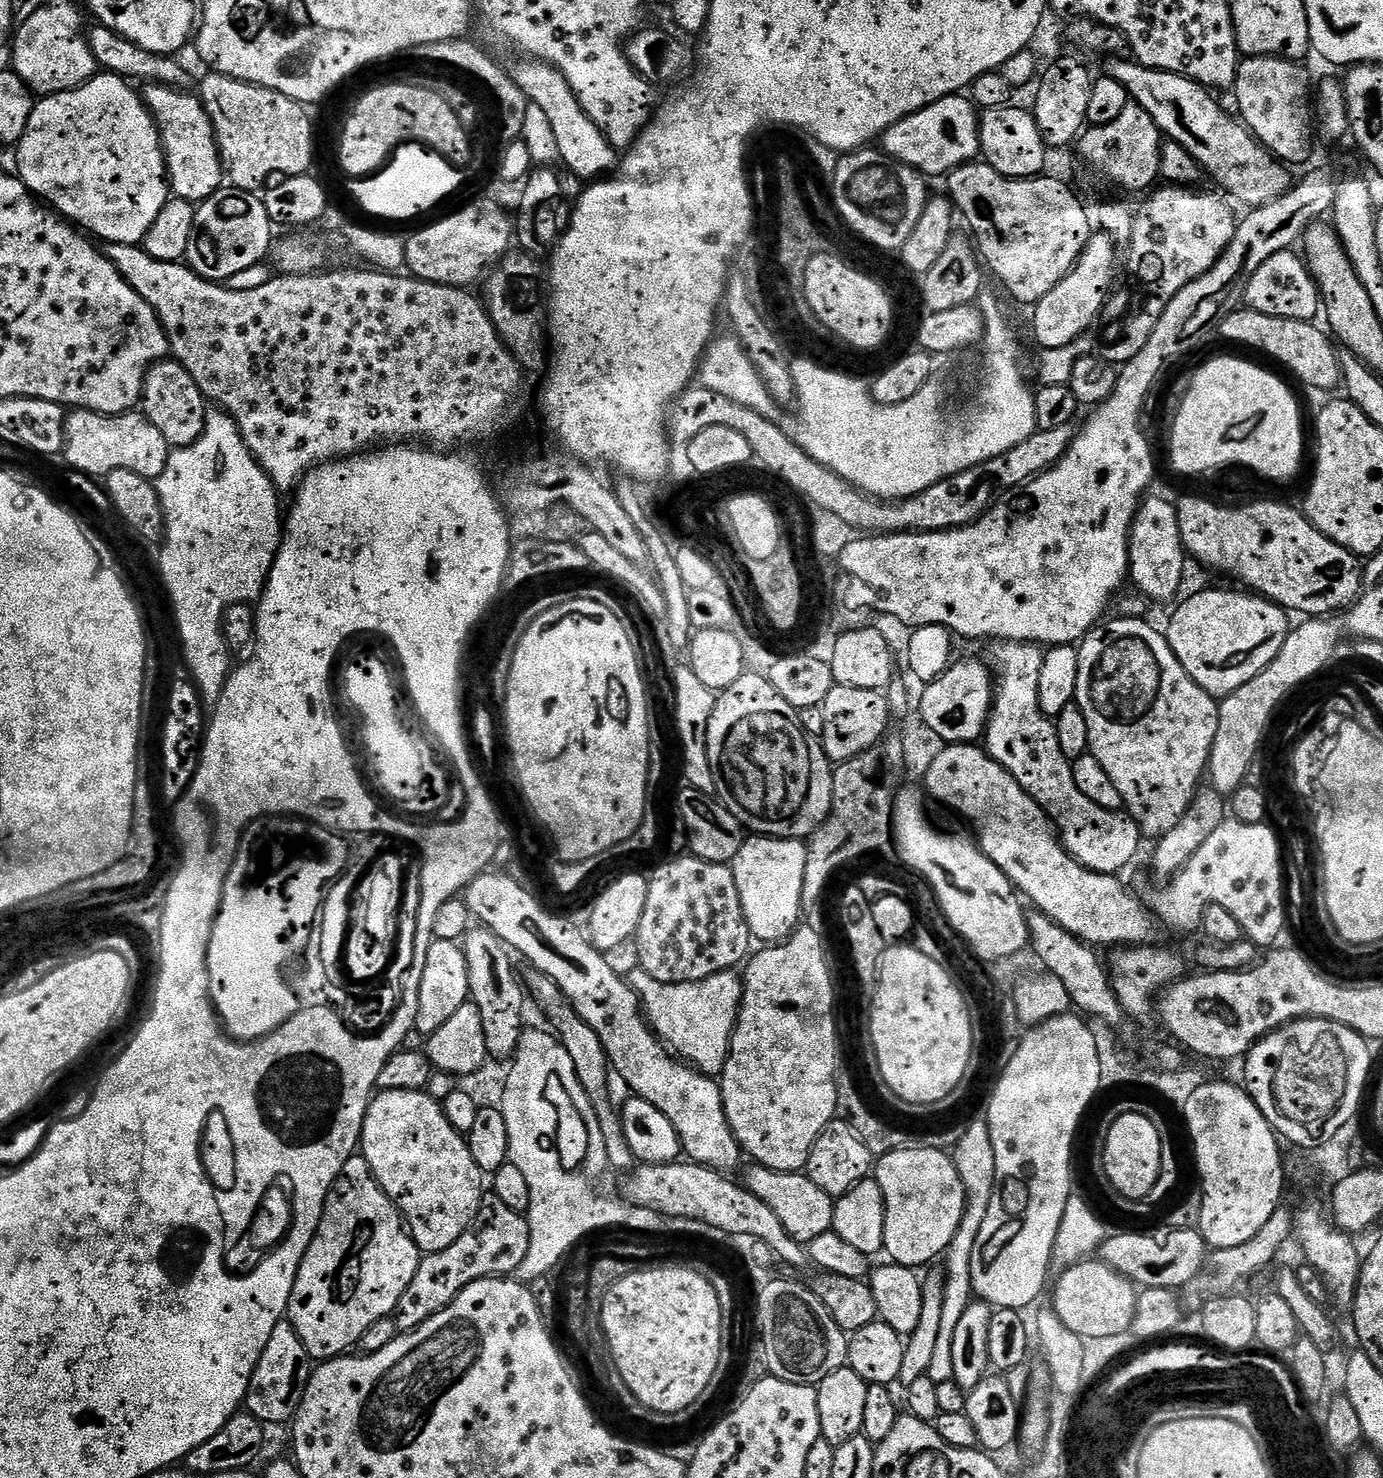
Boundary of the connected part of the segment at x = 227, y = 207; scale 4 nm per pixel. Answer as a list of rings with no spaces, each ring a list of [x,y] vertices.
[[[225,186],[210,198],[199,201],[194,218],[194,234],[186,263],[202,278],[228,282],[231,276],[248,272],[259,260],[267,261],[274,247],[274,225],[263,199],[256,192]]]

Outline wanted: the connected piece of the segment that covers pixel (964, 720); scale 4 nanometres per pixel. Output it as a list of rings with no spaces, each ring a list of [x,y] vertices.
[[[957,659],[952,667],[947,668],[937,680],[925,686],[920,714],[931,730],[934,730],[944,740],[945,745],[971,744],[983,737],[988,715],[991,714],[994,703],[994,673],[983,659],[980,660]]]

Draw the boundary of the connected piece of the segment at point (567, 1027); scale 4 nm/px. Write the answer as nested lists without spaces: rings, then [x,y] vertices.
[[[537,971],[530,974],[528,978],[525,977],[525,989],[531,1001],[533,998],[543,1016],[550,1022],[549,1029],[558,1037],[558,1042],[570,1055],[570,1060],[574,1062],[579,1082],[586,1091],[587,1097],[590,1098],[590,1106],[598,1115],[603,1141],[606,1142],[608,1165],[613,1171],[616,1169],[624,1174],[630,1174],[637,1167],[638,1161],[626,1140],[623,1115],[617,1109],[614,1111],[614,1102],[610,1098],[610,1088],[607,1085],[610,1065],[601,1039],[590,1026],[586,1025],[585,1020],[577,1014],[572,1004],[565,999],[557,984],[548,975]]]

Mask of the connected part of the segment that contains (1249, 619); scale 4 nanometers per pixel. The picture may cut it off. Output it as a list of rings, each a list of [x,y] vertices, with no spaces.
[[[1212,588],[1209,592],[1196,592],[1189,600],[1181,599],[1175,605],[1176,613],[1173,614],[1168,628],[1166,627],[1168,644],[1174,650],[1178,662],[1182,662],[1186,674],[1190,674],[1190,678],[1194,678],[1194,682],[1198,682],[1202,690],[1217,698],[1237,692],[1239,688],[1246,686],[1246,682],[1266,670],[1282,650],[1290,631],[1290,616],[1285,609],[1259,594],[1244,592],[1223,592],[1220,588]]]

